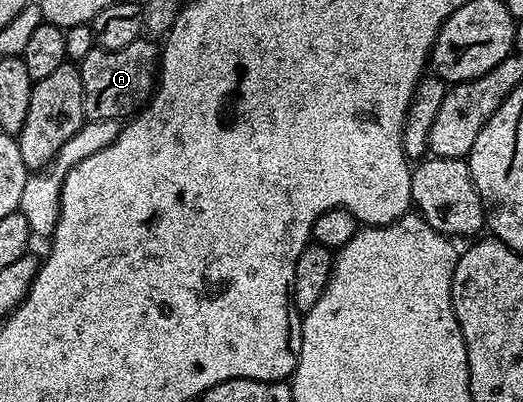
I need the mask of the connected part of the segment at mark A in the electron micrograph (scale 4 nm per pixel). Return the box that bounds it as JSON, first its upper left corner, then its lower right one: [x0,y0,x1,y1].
[78,36,158,122]

